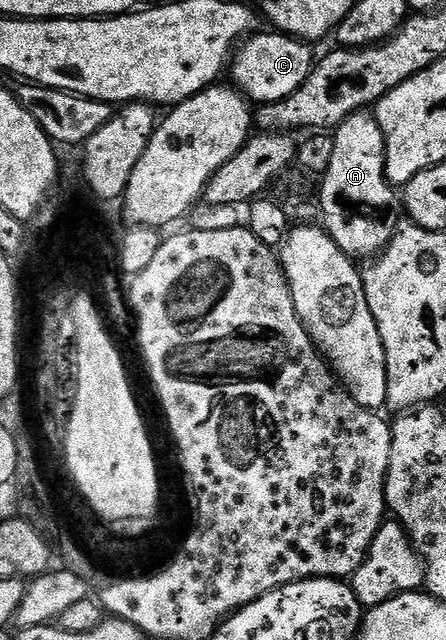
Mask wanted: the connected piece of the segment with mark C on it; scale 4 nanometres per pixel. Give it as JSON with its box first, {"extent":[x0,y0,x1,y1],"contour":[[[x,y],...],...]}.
{"extent":[230,30,314,106],"contour":[[[260,30],[247,37],[235,49],[230,60],[233,80],[231,83],[256,106],[273,104],[294,94],[294,90],[298,90],[298,86],[302,86],[302,82],[310,78],[314,67],[311,43],[297,40],[295,36],[287,35],[279,30],[267,31]]]}

